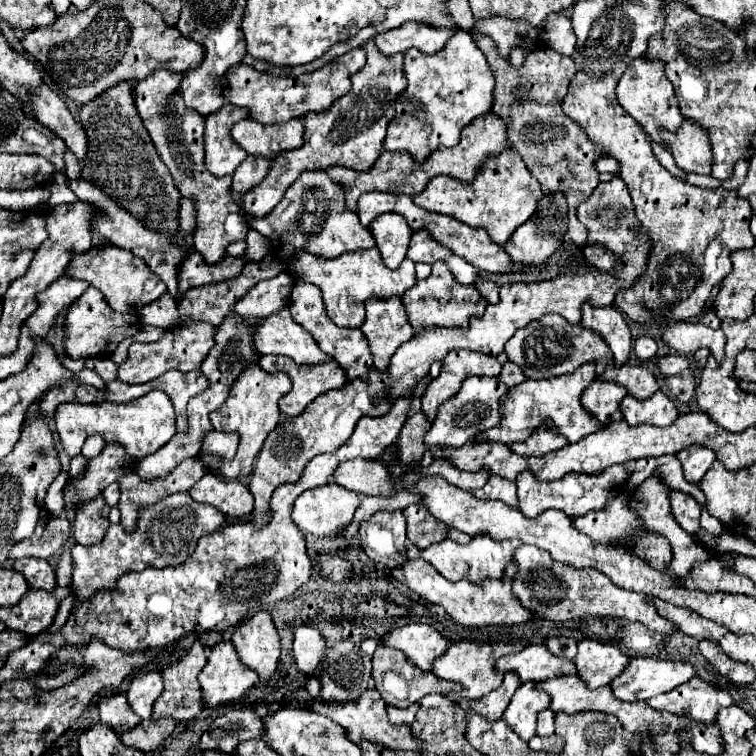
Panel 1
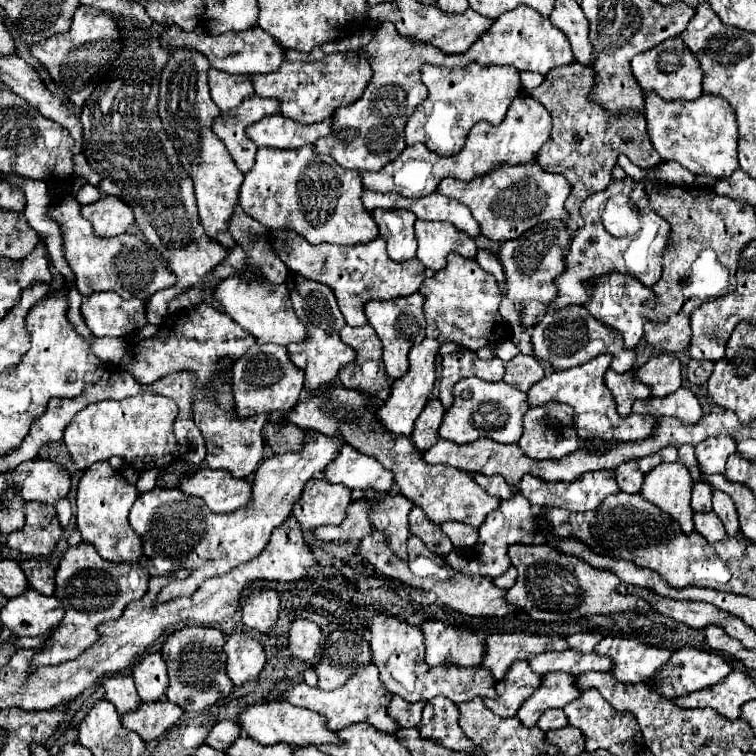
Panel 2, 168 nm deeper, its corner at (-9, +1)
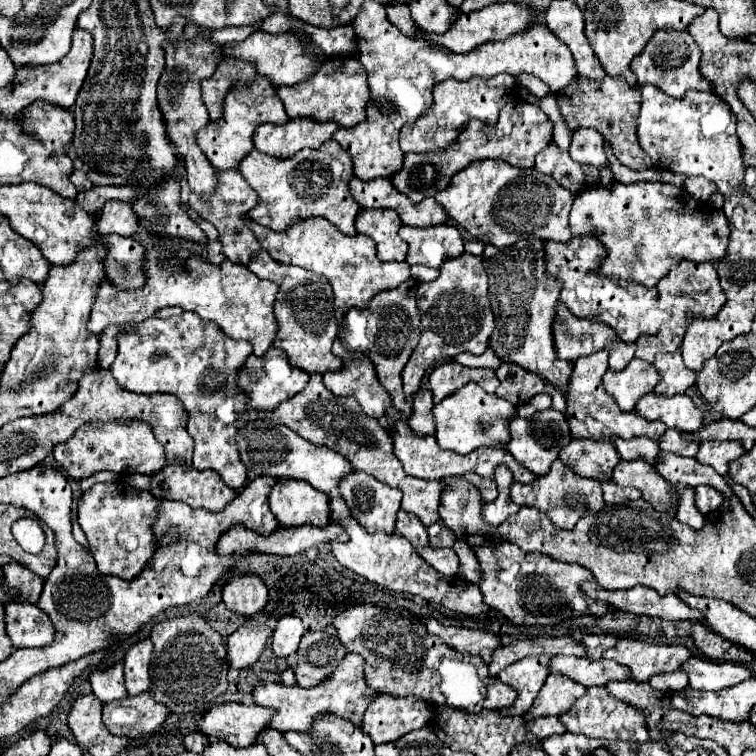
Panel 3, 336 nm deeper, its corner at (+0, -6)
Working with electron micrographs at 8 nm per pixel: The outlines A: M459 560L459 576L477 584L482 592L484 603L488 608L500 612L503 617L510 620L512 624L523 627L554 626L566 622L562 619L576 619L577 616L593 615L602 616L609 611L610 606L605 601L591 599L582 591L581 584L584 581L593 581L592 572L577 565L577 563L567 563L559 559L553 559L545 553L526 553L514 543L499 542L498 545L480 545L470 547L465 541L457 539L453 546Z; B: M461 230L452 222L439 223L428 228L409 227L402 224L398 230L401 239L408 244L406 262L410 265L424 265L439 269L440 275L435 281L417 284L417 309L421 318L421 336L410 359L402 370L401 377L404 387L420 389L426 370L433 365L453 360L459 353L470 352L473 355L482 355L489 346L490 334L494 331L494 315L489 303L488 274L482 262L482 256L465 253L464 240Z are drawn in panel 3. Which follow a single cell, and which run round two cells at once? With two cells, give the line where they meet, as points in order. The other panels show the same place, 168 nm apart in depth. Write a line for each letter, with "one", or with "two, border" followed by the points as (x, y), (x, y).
A: two, border (473, 547), (472, 549), (480, 572), (477, 584)
B: two, border (464, 252), (458, 256), (448, 257), (439, 268)

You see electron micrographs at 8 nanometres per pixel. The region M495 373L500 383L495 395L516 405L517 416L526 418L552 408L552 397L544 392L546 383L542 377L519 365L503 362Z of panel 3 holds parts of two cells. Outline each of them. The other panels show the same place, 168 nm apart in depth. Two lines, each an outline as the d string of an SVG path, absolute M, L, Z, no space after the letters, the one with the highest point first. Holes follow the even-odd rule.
M501 362L495 373L500 383L495 395L516 406L528 403L528 400L544 392L544 379L519 365Z
M543 392L528 400L528 403L519 404L517 406L517 416L526 418L536 414L537 411L545 411L550 408L552 408L552 397L548 393Z

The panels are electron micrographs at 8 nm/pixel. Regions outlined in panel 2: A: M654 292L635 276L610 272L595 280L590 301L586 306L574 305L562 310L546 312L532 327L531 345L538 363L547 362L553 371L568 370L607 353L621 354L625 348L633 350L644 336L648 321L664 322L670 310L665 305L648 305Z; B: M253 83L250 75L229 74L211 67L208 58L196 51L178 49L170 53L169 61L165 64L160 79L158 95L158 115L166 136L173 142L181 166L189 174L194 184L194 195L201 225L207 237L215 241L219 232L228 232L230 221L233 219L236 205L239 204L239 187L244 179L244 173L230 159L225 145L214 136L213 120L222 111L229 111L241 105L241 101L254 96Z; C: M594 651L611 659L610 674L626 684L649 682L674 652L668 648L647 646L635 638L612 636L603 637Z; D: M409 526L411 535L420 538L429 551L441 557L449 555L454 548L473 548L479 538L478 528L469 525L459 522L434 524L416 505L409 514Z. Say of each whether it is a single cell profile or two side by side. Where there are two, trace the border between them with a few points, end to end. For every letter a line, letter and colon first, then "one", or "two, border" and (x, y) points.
A: two, border (583, 307), (602, 323), (612, 327), (621, 336), (624, 348)
B: two, border (211, 67), (207, 73), (209, 93), (212, 101), (221, 111)
C: one
D: two, border (441, 525), (442, 531), (454, 547)

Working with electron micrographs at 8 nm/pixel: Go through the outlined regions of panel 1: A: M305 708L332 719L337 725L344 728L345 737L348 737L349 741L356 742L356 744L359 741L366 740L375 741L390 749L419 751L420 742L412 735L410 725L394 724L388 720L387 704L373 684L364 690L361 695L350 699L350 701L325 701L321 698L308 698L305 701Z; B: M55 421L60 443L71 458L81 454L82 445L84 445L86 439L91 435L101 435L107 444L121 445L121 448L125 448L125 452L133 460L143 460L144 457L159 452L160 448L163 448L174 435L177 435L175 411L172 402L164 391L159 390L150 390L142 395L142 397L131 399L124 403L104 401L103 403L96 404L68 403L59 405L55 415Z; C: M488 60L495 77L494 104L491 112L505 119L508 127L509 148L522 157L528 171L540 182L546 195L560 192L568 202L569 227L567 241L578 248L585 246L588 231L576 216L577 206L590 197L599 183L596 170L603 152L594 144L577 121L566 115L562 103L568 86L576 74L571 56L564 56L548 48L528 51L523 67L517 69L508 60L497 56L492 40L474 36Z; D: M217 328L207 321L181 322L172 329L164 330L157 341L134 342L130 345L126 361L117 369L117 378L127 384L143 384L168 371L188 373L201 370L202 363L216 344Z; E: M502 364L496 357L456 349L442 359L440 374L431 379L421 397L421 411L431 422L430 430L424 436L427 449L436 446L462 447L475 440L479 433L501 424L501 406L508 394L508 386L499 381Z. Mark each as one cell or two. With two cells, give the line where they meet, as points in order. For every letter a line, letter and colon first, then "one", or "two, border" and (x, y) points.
A: one
B: one
C: one
D: one
E: two, border (496, 378), (479, 375), (466, 376), (461, 381), (457, 391), (437, 409), (433, 422)

